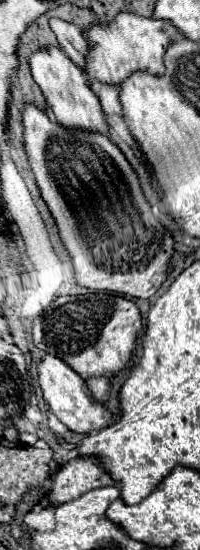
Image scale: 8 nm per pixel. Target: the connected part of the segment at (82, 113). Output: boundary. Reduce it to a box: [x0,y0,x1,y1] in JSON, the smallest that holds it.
[30,46,108,134]

